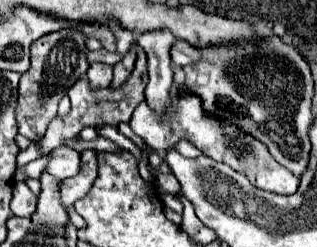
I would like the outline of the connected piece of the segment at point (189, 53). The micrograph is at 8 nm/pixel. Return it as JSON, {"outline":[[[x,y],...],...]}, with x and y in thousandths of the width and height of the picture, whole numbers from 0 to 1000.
{"outline":[[[555,170],[549,186],[543,186],[543,211],[536,211],[536,227],[543,227],[543,283],[549,308],[549,340],[562,348],[574,340],[584,324],[584,300],[574,275],[587,267],[587,259],[625,259],[631,251],[631,211],[612,194],[612,186],[599,186],[593,170]]]}

